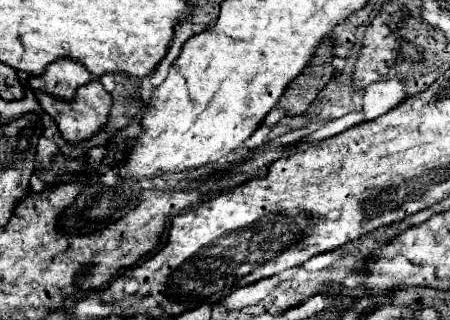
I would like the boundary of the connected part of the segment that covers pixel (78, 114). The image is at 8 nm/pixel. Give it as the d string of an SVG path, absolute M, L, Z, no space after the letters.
M90 81L84 87L80 87L76 99L72 99L72 103L64 103L64 99L52 99L52 95L44 95L44 93L36 93L36 99L40 101L42 109L54 117L54 121L58 123L58 129L62 133L62 137L70 143L76 141L84 141L88 137L92 137L94 133L98 133L106 121L108 121L108 113L110 113L110 105L112 105L112 97L110 93L102 87L100 81Z

